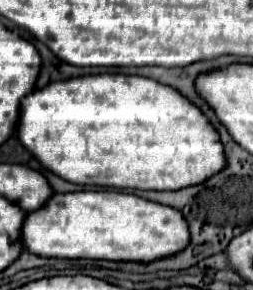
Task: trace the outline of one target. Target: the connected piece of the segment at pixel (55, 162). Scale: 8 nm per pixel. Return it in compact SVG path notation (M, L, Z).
M101 73L101 75L81 75L73 79L63 79L63 81L53 81L45 85L43 89L31 91L27 97L21 101L21 111L19 111L19 123L17 123L17 137L21 145L51 173L59 175L65 181L79 183L79 185L101 185L101 187L113 187L113 189L157 189L157 191L175 191L181 187L189 187L195 183L203 183L207 177L215 175L221 171L225 165L225 155L223 155L223 145L219 141L217 131L211 127L211 123L201 115L201 111L191 105L181 93L177 93L173 87L161 85L153 79L139 77L139 75L121 75L121 73Z

